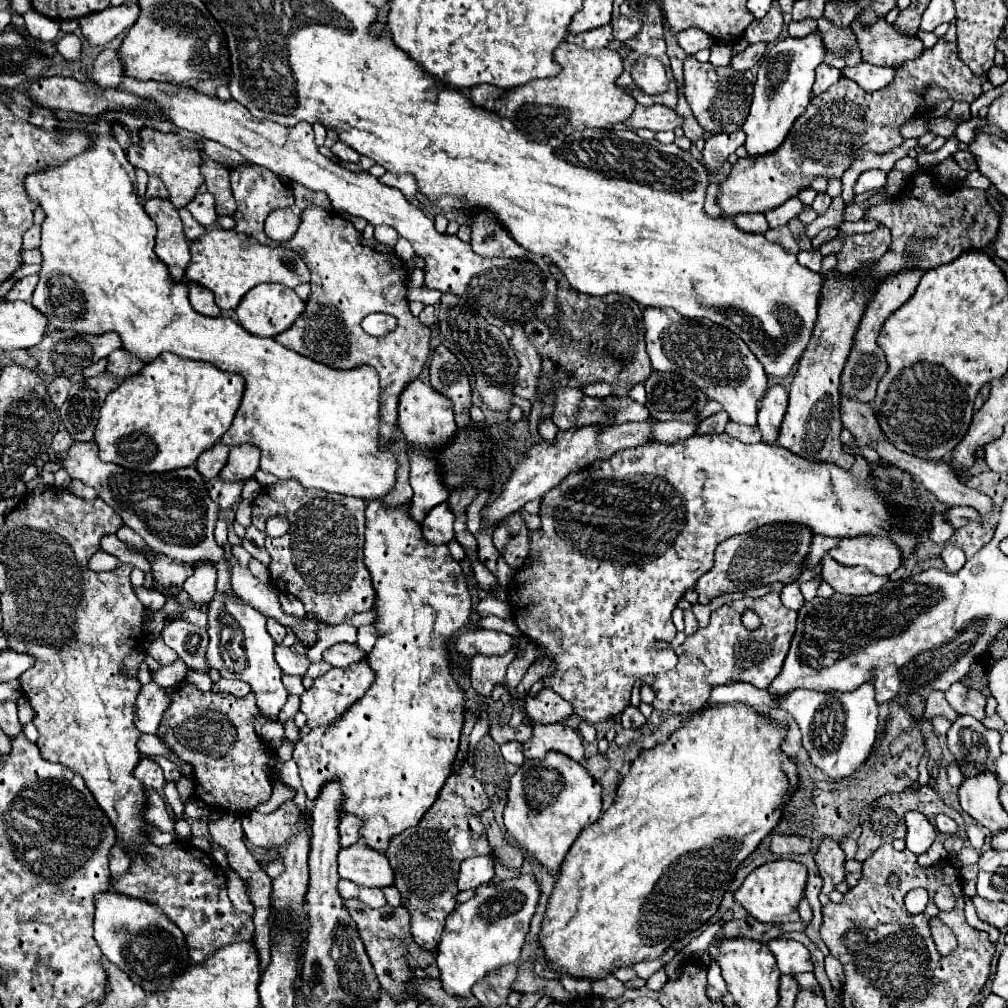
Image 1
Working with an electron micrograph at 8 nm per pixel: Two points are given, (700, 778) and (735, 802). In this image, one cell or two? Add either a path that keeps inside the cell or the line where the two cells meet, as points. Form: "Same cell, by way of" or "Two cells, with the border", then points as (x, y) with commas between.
Same cell, by way of (736, 800)

